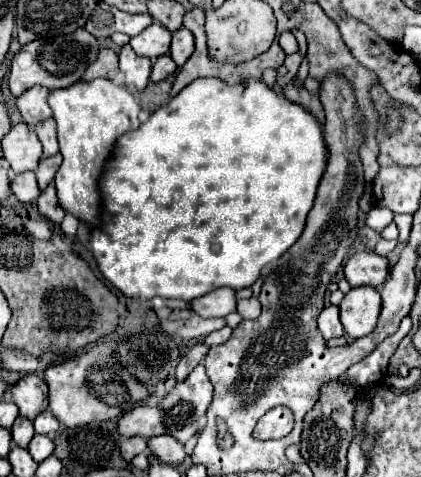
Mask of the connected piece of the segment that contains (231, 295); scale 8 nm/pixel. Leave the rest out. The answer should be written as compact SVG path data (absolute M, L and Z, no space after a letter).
M220 287L192 301L192 309L202 317L226 317L236 311L236 303L236 291L232 291L230 287Z

